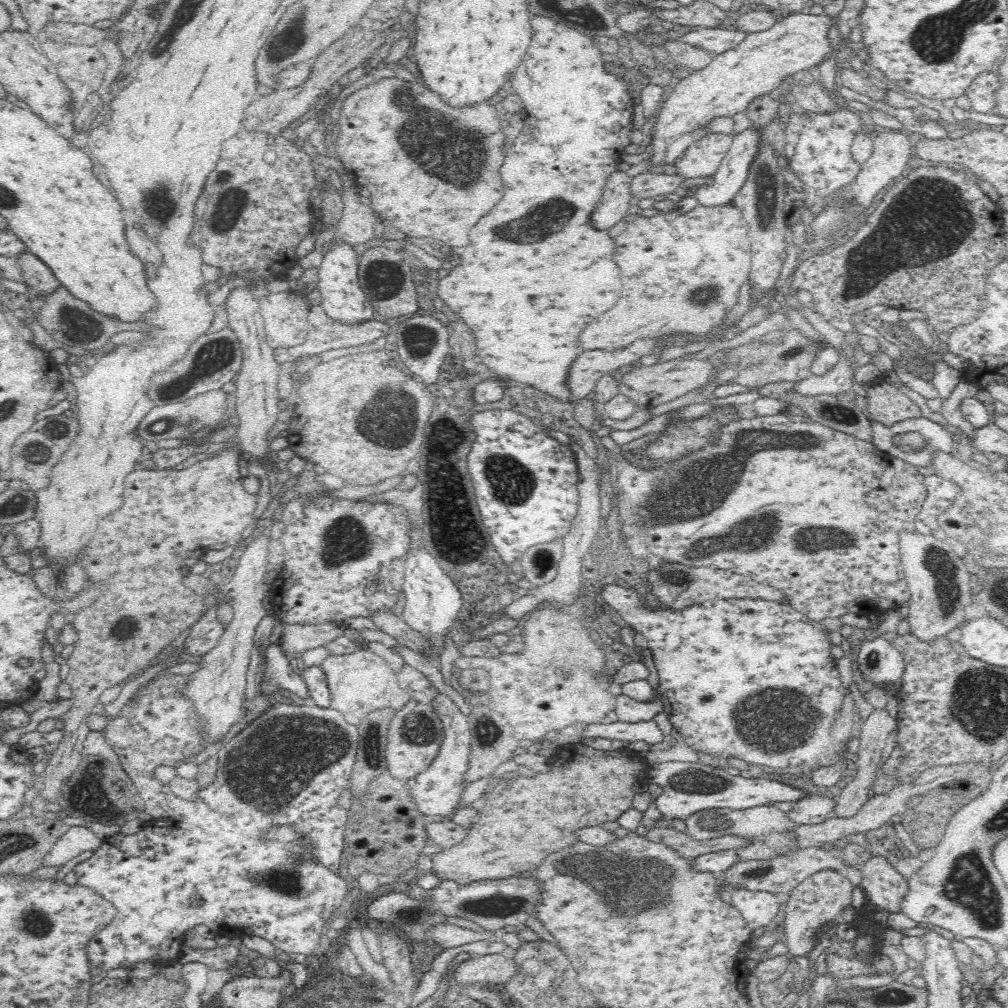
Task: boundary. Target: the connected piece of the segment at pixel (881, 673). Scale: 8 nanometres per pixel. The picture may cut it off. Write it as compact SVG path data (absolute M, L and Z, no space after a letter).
M881 636L862 641L858 652L859 669L866 680L884 686L886 680L895 682L895 695L901 676L905 671L905 662L901 652Z

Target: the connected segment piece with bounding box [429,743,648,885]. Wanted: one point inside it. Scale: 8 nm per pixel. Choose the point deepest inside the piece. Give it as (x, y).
(585, 787)

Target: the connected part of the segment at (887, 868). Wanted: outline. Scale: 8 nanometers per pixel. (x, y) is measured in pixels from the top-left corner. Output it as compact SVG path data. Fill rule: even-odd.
M874 856L864 864L860 886L865 892L868 905L901 912L899 902L908 890L907 879L893 867L891 859Z

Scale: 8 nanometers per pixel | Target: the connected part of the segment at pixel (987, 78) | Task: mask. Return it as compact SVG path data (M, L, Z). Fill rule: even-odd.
M996 68L979 75L966 92L971 110L981 114L992 113L997 106L996 93L1001 86L1002 80L997 75Z

